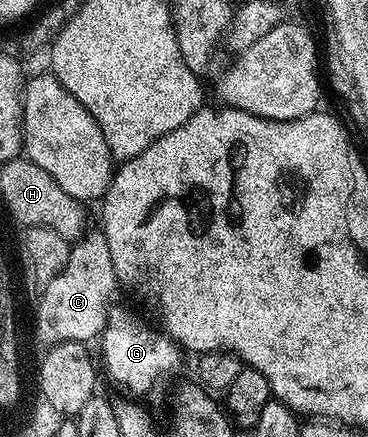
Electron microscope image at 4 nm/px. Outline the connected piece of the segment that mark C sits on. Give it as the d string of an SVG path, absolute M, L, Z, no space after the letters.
M96 236L79 240L71 246L66 265L46 287L39 306L39 314L32 322L32 329L42 347L59 343L83 342L103 334L108 323L111 301L117 291L116 274L110 258L110 249L103 238Z

